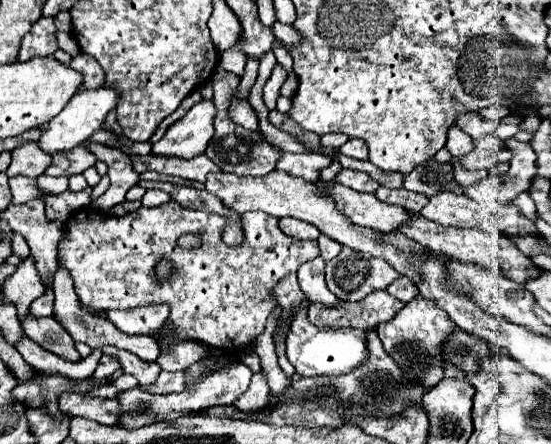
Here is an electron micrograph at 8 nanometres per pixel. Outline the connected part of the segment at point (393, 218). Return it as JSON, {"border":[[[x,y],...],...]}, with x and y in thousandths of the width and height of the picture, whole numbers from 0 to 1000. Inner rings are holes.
{"border":[[[577,408],[574,417],[581,426],[592,426],[592,435],[610,453],[613,475],[621,475],[628,489],[657,511],[708,525],[733,511],[751,489],[740,471],[726,462],[704,462],[690,453],[679,435],[650,435],[613,412],[606,412],[606,421],[588,421]]]}

